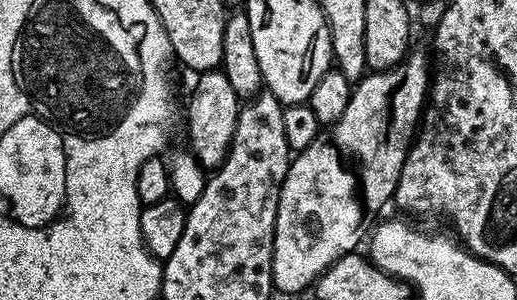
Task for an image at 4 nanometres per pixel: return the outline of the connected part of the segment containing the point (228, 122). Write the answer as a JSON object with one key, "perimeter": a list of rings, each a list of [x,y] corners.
{"perimeter":[[[220,70],[202,72],[196,80],[197,85],[189,96],[189,109],[185,112],[185,132],[189,135],[187,148],[202,169],[216,170],[229,153],[235,134],[239,101],[231,82],[227,82],[224,72]]]}

